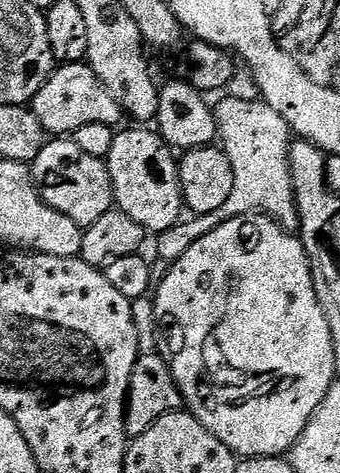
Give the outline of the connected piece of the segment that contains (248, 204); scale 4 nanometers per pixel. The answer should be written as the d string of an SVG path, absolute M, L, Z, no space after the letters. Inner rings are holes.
M226 98L216 106L214 119L218 122L220 148L228 160L232 160L232 193L224 205L216 208L216 212L191 217L191 222L179 221L177 226L157 235L158 254L163 258L163 263L180 260L180 256L184 256L184 252L188 252L188 248L200 240L200 236L208 236L212 228L241 214L267 214L284 227L298 226L298 205L290 175L291 128L284 116L276 112L276 108L254 98Z

